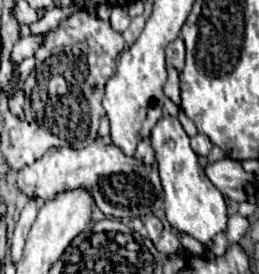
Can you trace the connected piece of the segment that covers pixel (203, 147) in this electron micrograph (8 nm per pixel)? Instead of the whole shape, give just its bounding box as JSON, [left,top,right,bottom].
[191,134,211,156]

